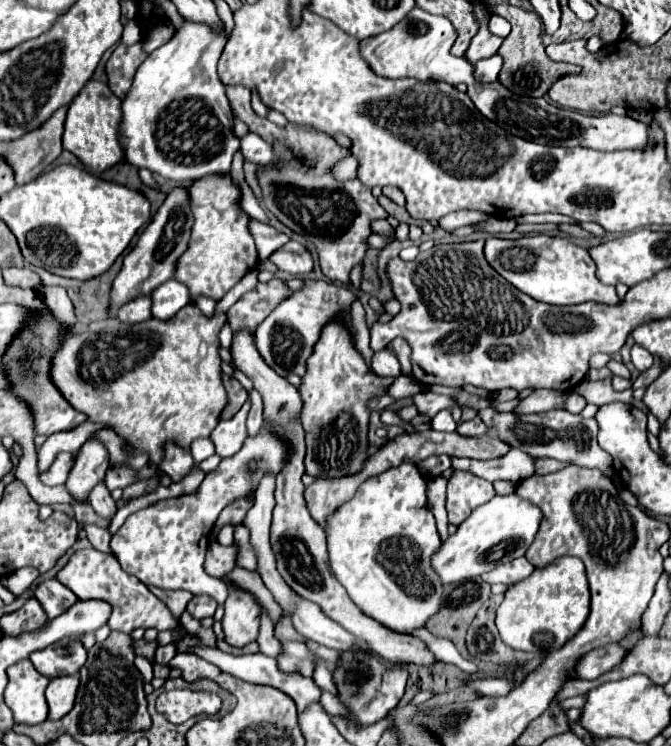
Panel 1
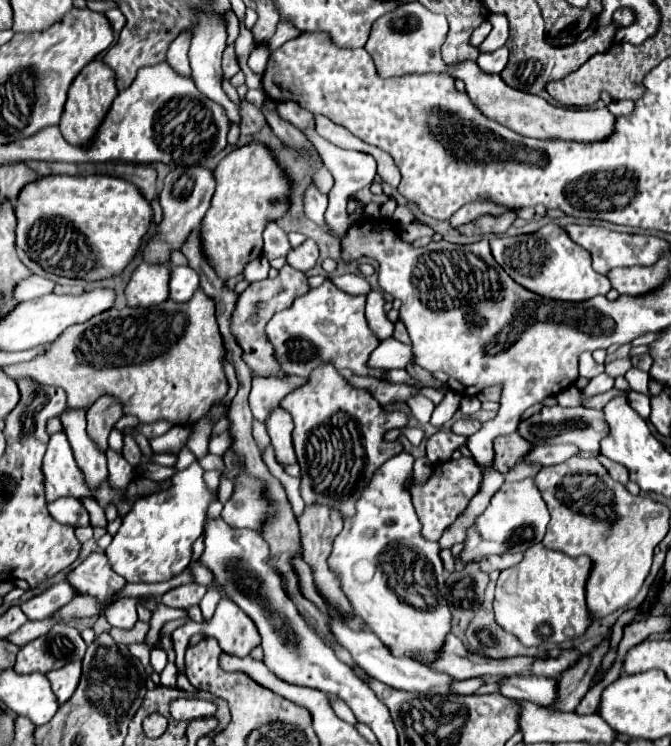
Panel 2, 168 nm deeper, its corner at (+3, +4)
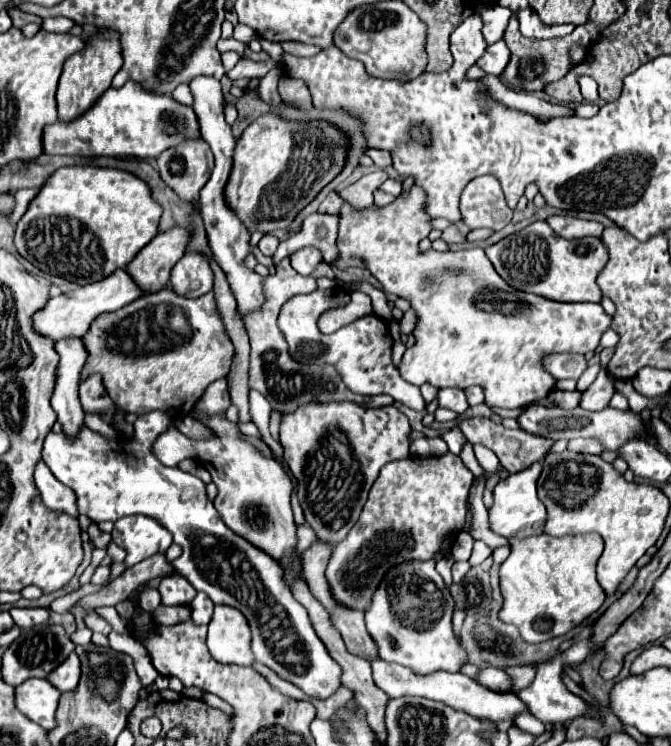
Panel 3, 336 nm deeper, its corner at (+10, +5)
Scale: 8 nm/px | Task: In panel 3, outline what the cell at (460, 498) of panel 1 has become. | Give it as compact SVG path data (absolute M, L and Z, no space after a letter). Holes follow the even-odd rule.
M452 452L436 458L410 456L404 460L388 462L380 470L380 476L370 490L368 502L360 514L360 522L356 522L356 526L348 532L348 536L332 550L332 558L326 568L326 580L330 584L332 598L340 602L340 606L348 606L352 610L364 612L368 610L372 602L372 594L380 586L380 580L386 574L386 570L402 562L434 560L440 554L444 540L454 538L464 530L466 498L472 482L474 482L474 474L464 466L460 456Z

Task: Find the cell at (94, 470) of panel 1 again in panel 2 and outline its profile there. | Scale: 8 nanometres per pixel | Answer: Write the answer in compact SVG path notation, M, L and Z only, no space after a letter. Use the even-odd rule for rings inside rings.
M111 397L97 399L97 403L93 403L93 407L87 411L87 435L103 453L109 449L107 437L119 417L123 417L123 411Z

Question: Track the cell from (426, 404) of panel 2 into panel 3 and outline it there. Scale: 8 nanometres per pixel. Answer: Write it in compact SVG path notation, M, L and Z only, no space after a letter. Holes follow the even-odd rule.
M336 288L334 290L316 290L312 294L296 296L284 304L284 310L280 310L278 326L286 336L286 342L290 346L292 358L298 362L320 362L320 364L332 364L338 374L342 376L344 384L362 396L376 396L376 394L390 394L394 400L406 404L412 410L424 410L424 398L420 394L418 386L412 386L404 382L398 374L398 368L392 362L392 336L388 332L386 322L380 322L380 316L368 314L360 318L354 324L348 324L340 328L338 332L326 336L318 330L318 318L324 310L338 308L348 304L350 296L348 292Z

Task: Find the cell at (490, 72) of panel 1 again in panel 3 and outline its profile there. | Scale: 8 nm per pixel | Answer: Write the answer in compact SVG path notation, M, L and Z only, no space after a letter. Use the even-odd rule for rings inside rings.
M500 40L500 42L496 42L496 44L490 44L490 46L486 48L484 56L482 56L476 64L478 64L486 74L500 76L500 74L504 72L504 68L506 68L508 60L510 60L510 50L508 50L506 42Z

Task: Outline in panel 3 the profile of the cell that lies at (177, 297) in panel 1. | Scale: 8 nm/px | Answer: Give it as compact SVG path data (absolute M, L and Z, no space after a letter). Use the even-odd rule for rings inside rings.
M186 252L174 266L170 284L172 290L186 298L198 298L212 290L214 272L210 268L210 258L200 252Z

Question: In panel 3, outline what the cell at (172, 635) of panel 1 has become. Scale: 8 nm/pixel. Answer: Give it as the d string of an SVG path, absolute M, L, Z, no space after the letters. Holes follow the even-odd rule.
M204 692L203 700L209 706L212 706L214 708L219 708L230 716L232 716L234 714L233 708L228 703L226 703L225 701L223 701L222 699L220 699L218 696L214 695L214 694Z

